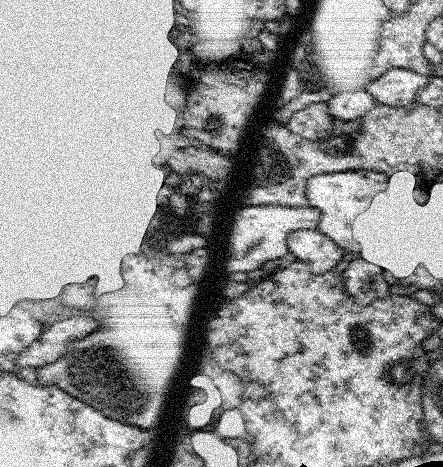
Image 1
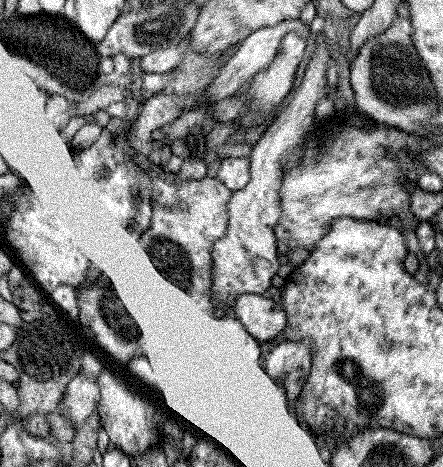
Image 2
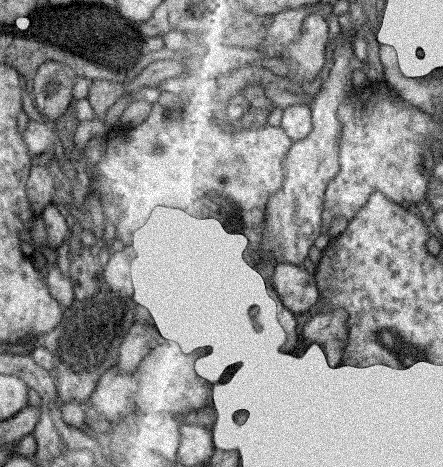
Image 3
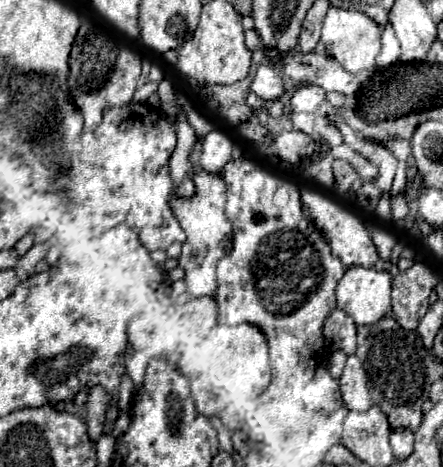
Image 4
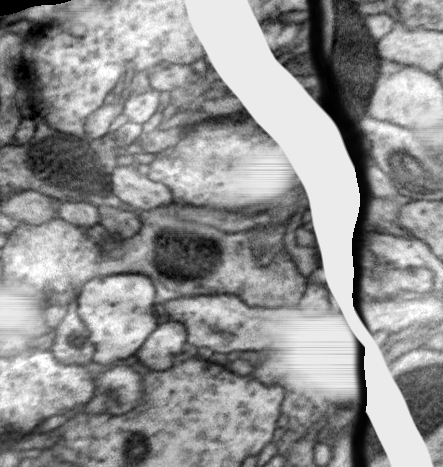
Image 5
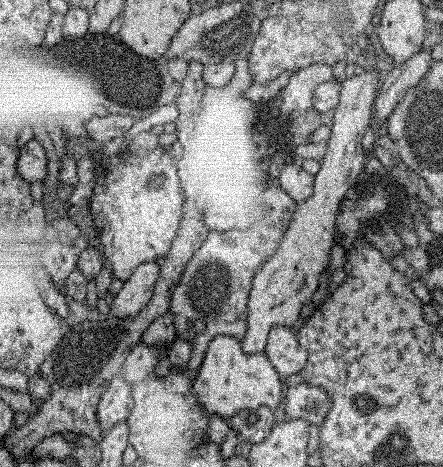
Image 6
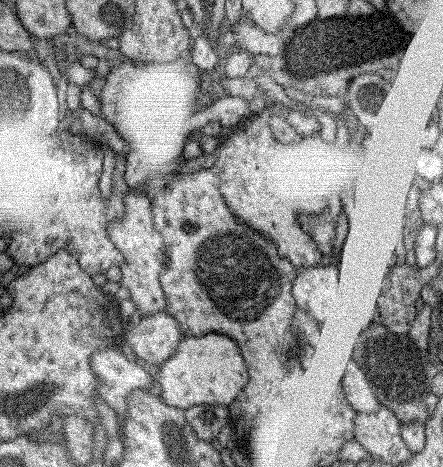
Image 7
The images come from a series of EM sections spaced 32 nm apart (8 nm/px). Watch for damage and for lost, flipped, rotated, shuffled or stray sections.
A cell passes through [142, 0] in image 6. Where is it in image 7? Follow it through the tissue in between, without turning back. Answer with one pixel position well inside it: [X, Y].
[266, 1]

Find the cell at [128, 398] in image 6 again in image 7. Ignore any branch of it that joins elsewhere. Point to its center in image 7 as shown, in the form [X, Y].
[378, 433]

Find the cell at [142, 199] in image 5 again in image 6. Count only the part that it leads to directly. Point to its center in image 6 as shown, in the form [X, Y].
[138, 292]

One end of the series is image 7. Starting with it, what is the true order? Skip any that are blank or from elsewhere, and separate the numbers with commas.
7, 4, 3, 2, 5, 1, 6

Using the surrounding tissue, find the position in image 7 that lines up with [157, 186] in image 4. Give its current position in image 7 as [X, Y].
[90, 209]

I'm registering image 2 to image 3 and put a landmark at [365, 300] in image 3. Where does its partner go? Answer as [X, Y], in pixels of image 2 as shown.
[333, 326]

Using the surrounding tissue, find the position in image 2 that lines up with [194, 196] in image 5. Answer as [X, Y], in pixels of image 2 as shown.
[75, 266]

